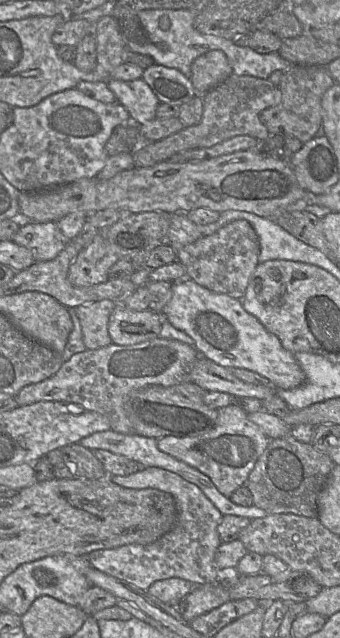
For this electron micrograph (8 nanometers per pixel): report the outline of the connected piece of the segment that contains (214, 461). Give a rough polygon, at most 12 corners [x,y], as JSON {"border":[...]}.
{"border":[[232,403],[208,431],[157,439],[229,498],[269,437]]}

